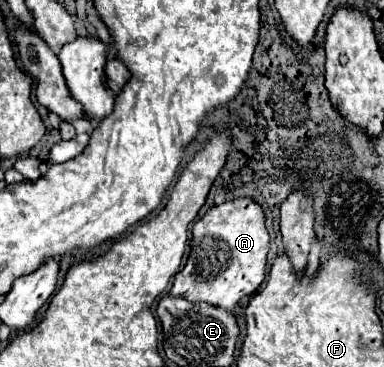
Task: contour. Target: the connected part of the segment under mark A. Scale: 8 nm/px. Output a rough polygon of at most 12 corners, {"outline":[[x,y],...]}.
{"outline":[[250,197],[194,223],[170,295],[232,311],[266,277],[270,237]]}

